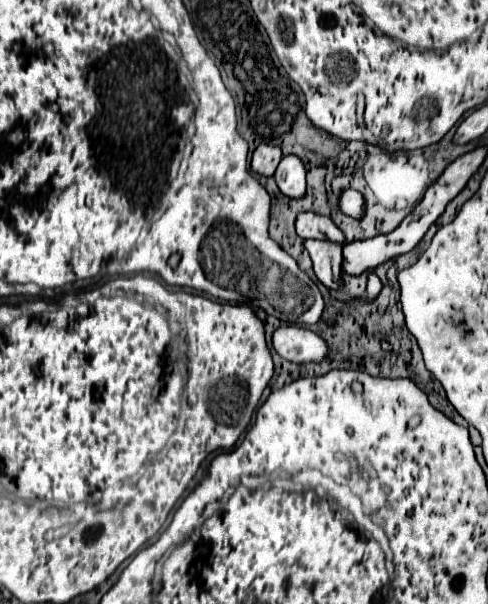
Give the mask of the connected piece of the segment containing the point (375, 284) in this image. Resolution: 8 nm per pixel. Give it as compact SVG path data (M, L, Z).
M371 272L369 274L369 284L367 284L367 300L373 300L377 294L381 292L381 280L379 280L379 276L375 274L375 272Z

